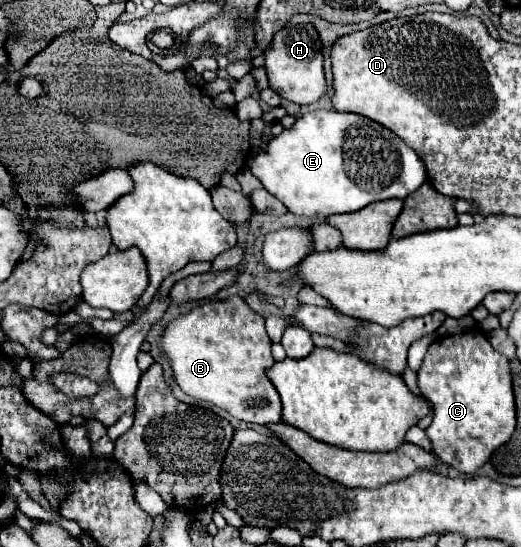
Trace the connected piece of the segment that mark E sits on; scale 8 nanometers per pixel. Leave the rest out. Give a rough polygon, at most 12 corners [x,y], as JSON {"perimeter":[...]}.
{"perimeter":[[311,111],[249,169],[291,213],[405,199],[423,161],[363,115]]}

